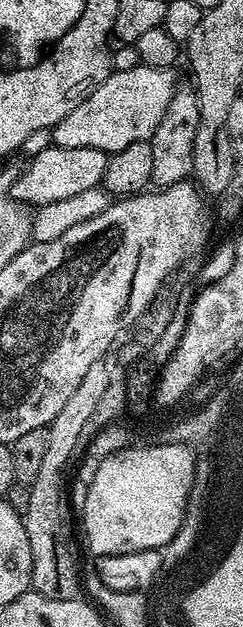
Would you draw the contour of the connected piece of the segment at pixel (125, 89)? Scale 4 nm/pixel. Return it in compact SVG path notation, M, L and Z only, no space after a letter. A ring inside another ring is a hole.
M144 64L130 71L113 71L70 115L51 128L52 144L58 147L90 147L109 155L120 153L130 143L151 142L170 99L176 93L175 68L155 69Z

